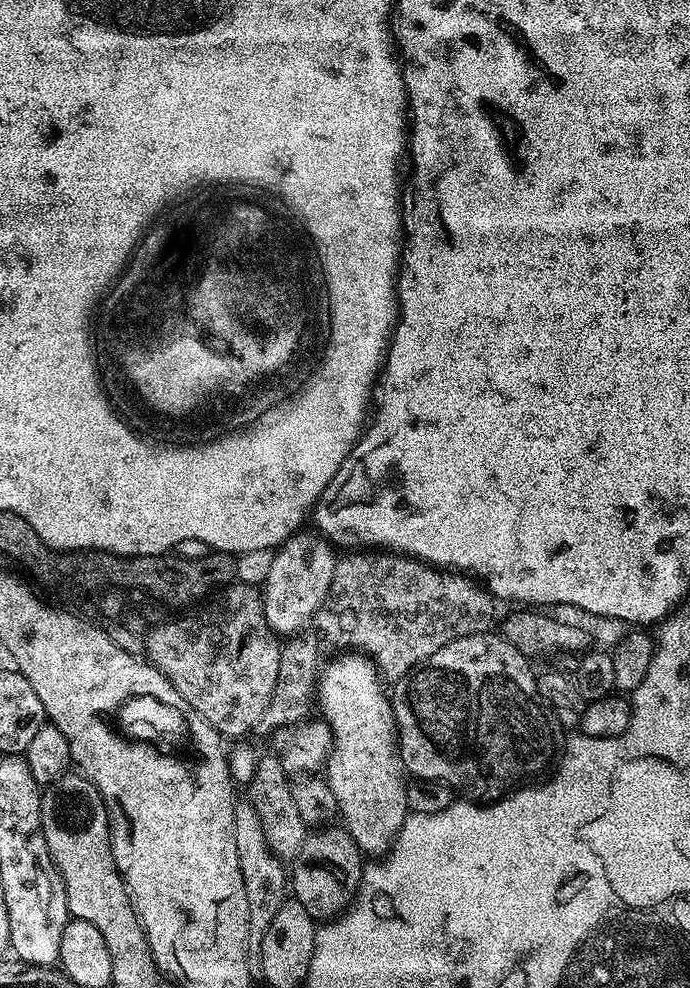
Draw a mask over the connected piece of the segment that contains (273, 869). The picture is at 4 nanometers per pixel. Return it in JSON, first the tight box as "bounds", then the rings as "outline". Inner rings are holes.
{"bounds":[235,808,286,956],"outline":[[[242,808],[236,813],[235,845],[238,846],[238,866],[246,891],[248,952],[254,956],[259,953],[262,938],[273,921],[278,906],[284,901],[286,870],[283,870],[283,865],[270,854],[256,814],[249,809],[246,810]]]}

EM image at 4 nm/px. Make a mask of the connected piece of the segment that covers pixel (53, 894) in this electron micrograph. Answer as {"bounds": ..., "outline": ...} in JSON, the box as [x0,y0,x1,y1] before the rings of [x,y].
{"bounds":[3,866,70,965],"outline":[[[50,866],[47,871],[47,891],[39,897],[40,904],[24,904],[27,900],[36,900],[38,893],[26,890],[22,882],[12,882],[3,896],[9,902],[10,948],[15,959],[26,964],[55,965],[60,958],[62,930],[70,919],[64,886],[55,867]]]}

